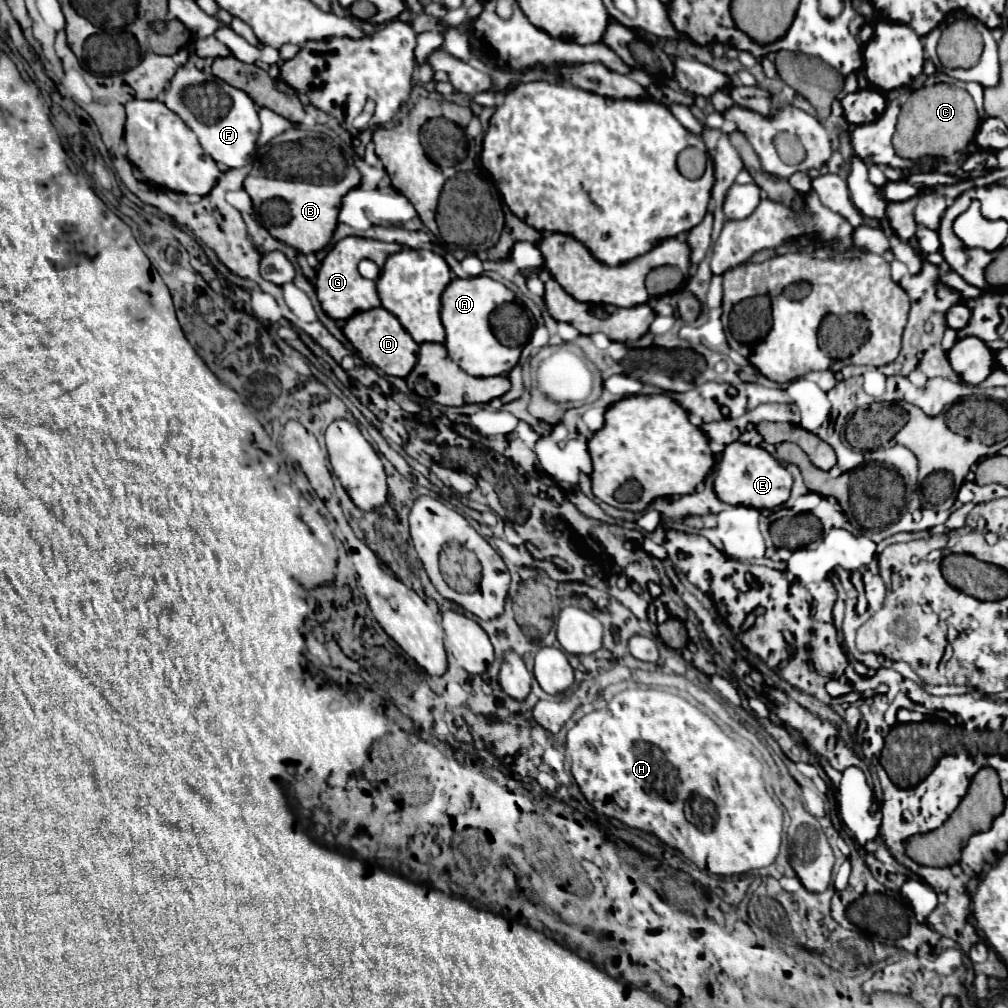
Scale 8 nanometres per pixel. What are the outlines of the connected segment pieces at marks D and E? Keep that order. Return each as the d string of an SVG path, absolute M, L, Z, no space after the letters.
M372 308L366 312L358 312L352 318L348 318L346 326L342 328L344 336L348 338L348 342L356 348L358 356L370 364L376 366L378 370L382 370L384 374L390 376L398 376L404 378L408 376L408 372L412 370L412 366L416 364L416 356L418 356L418 344L410 338L410 334L402 328L402 324L398 322L396 316L392 316L388 310L384 308Z
M732 442L724 448L716 470L714 470L714 492L716 496L734 506L752 506L752 508L776 508L784 504L790 496L792 476L790 472L778 464L766 450L760 446L750 446L742 442Z

